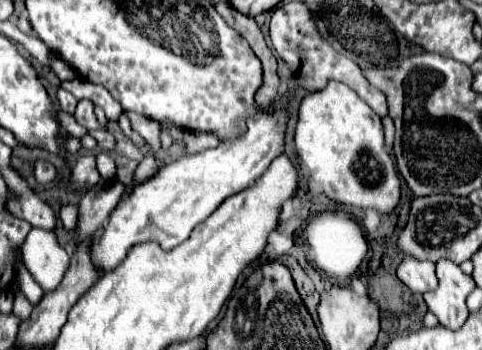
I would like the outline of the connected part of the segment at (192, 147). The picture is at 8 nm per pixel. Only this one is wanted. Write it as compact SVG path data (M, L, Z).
M184 129L184 143L186 143L186 153L198 153L202 149L218 145L218 135L216 133L198 133Z

